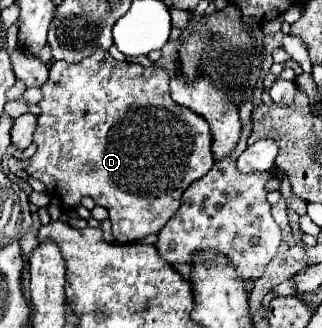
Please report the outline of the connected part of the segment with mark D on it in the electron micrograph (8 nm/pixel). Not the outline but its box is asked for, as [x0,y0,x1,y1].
[25,50,213,244]

